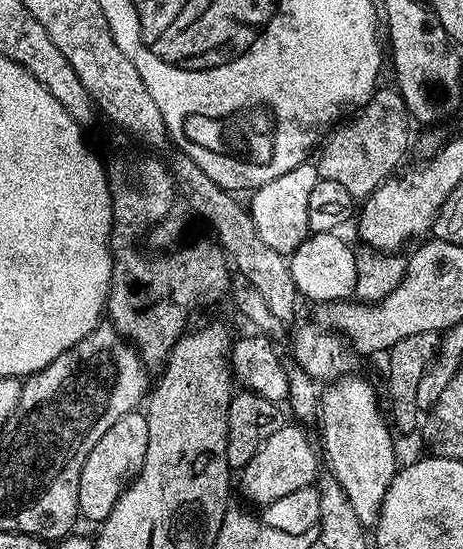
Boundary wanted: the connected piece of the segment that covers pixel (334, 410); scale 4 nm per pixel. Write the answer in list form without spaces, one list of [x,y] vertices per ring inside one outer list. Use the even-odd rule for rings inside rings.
[[[359,379],[356,383],[345,383],[346,381],[340,382],[339,395],[327,395],[324,394],[321,399],[321,423],[323,419],[323,443],[321,439],[321,451],[325,456],[325,463],[329,466],[329,474],[333,477],[337,477],[337,481],[341,485],[341,489],[345,489],[345,497],[349,497],[349,505],[353,505],[353,513],[357,513],[357,517],[363,522],[364,525],[373,525],[379,520],[379,506],[381,501],[385,497],[385,493],[389,489],[391,484],[391,478],[394,477],[397,470],[397,462],[395,463],[395,443],[391,440],[393,436],[392,428],[389,426],[388,416],[379,408],[379,399],[375,396],[375,391],[366,383],[365,380]]]

